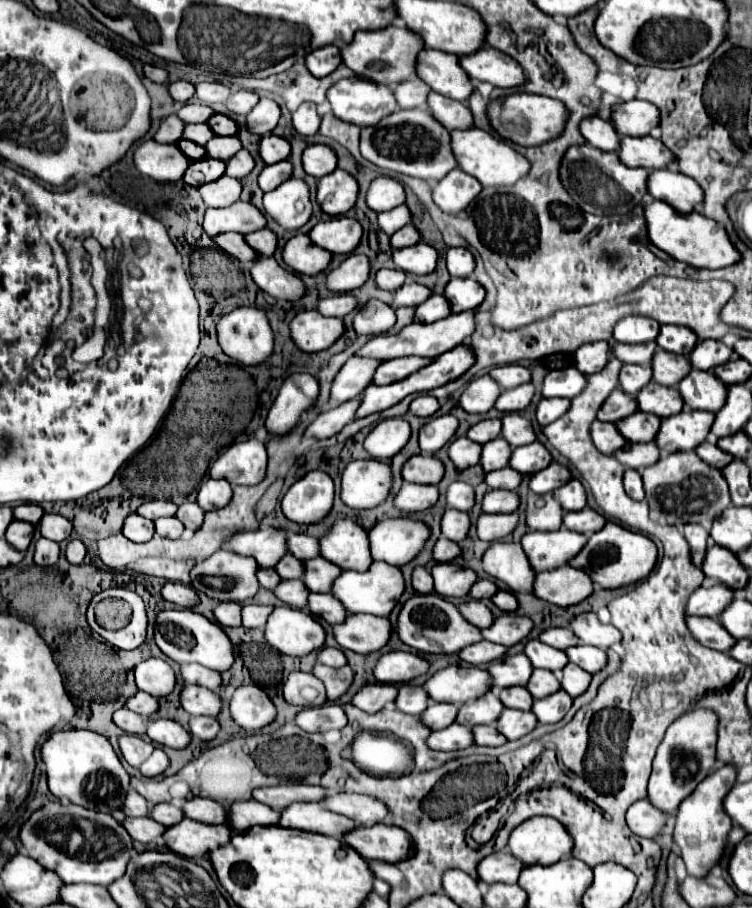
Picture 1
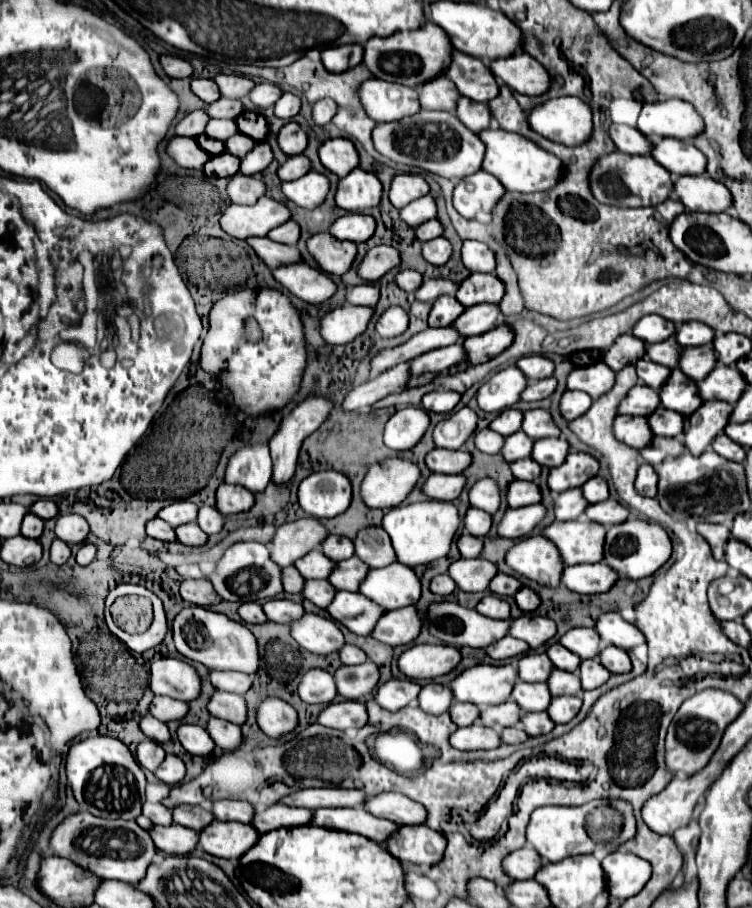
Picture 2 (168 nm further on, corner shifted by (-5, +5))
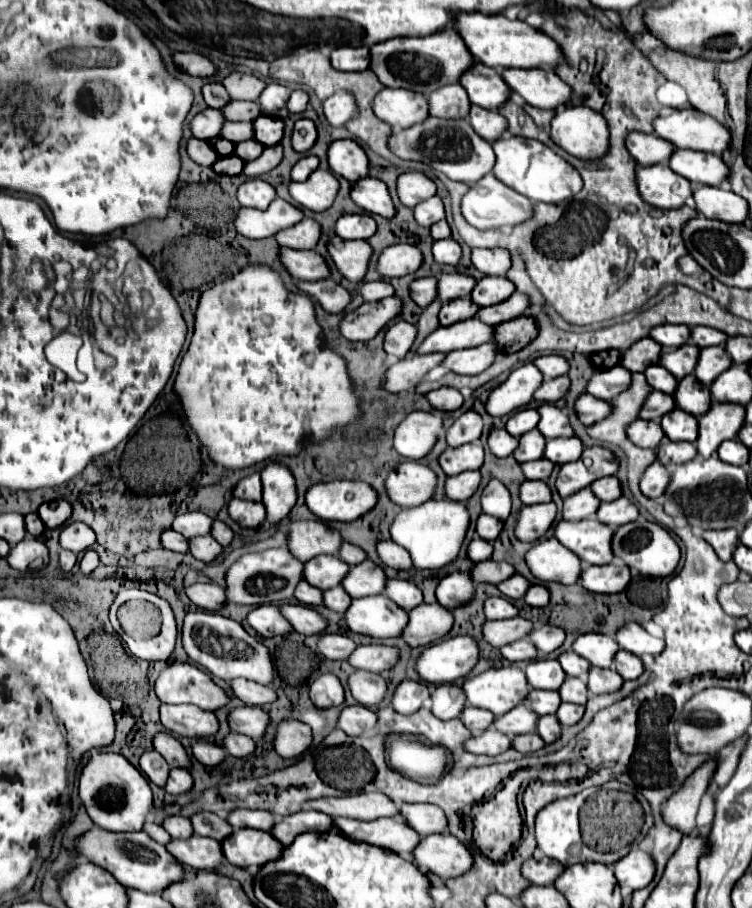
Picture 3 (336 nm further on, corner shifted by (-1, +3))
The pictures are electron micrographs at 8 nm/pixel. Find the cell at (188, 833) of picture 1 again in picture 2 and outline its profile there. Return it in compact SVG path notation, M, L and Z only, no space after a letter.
M213 822L199 834L199 846L219 858L237 860L259 842L259 832L251 824Z

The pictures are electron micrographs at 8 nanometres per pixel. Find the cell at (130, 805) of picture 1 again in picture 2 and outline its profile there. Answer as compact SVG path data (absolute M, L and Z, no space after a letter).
M145 802L143 806L143 814L153 822L153 824L161 824L161 826L171 826L173 824L173 816L171 810L165 808L163 804L153 804L153 802Z

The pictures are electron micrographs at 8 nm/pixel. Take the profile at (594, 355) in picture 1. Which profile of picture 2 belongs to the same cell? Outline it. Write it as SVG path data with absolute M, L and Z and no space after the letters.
M625 334L621 338L617 338L617 342L611 346L611 350L605 352L603 362L607 366L611 366L615 372L619 372L625 364L635 364L637 360L641 360L641 356L645 356L645 348L647 344L639 338L635 338L633 334Z

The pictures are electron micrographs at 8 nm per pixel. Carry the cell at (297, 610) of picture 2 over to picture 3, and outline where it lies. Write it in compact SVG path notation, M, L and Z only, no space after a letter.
M281 604L279 612L285 616L285 620L301 634L321 634L325 632L327 622L313 610L303 604Z

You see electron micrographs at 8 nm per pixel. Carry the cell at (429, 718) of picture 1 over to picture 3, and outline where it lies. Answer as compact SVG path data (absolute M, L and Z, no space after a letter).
M465 706L463 708L463 712L461 712L461 722L473 732L473 734L477 734L477 732L483 732L485 728L489 728L491 726L491 722L493 722L493 714L489 712L489 710L481 710L481 708L475 708L475 706Z

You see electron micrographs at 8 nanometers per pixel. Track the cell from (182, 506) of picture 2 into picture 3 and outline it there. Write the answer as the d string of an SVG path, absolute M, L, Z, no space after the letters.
M183 512L181 516L175 516L171 528L187 538L203 536L203 534L209 534L209 530L211 530L209 518L211 516L207 516L205 512Z

